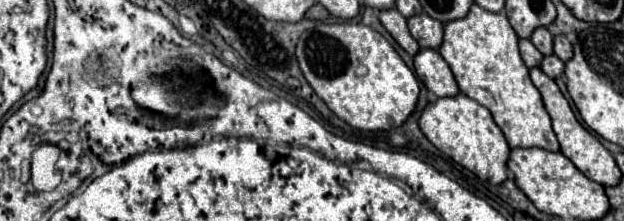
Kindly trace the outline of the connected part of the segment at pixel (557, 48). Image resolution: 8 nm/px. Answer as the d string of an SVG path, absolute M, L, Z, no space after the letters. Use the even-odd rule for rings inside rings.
M555 35L553 37L553 53L563 61L573 57L573 47L571 47L571 43L569 43L569 39L565 35Z

